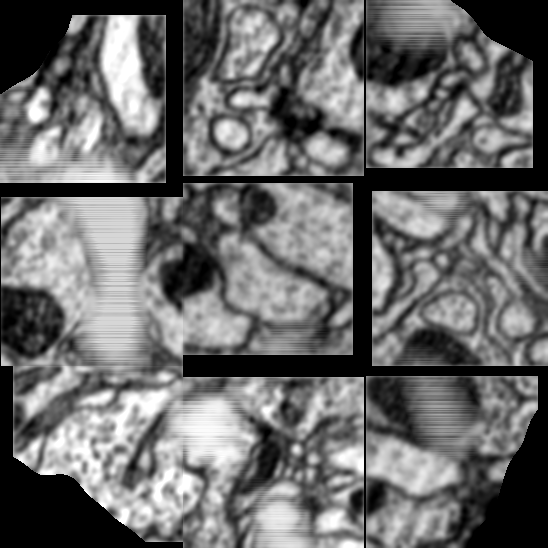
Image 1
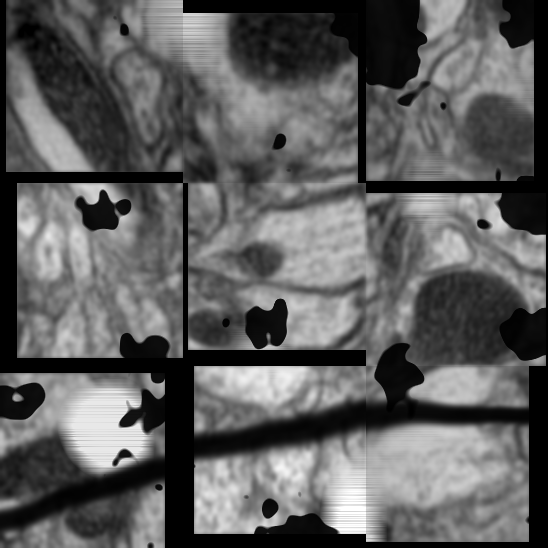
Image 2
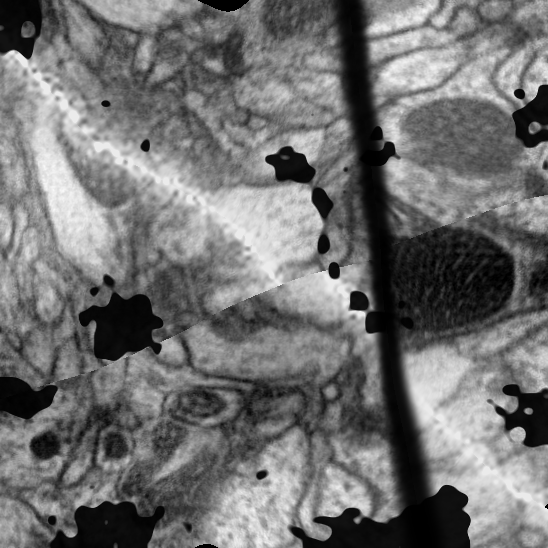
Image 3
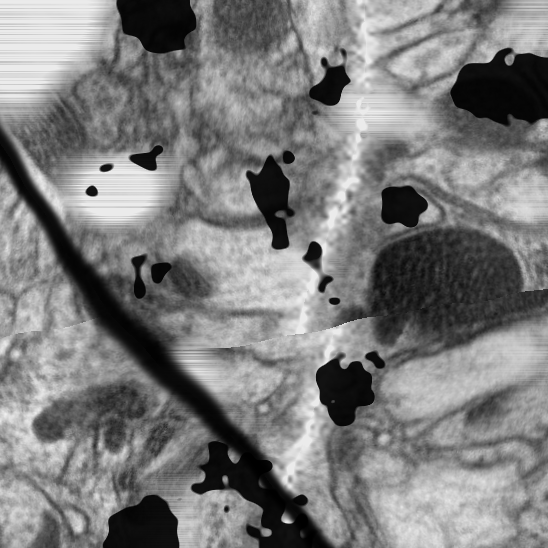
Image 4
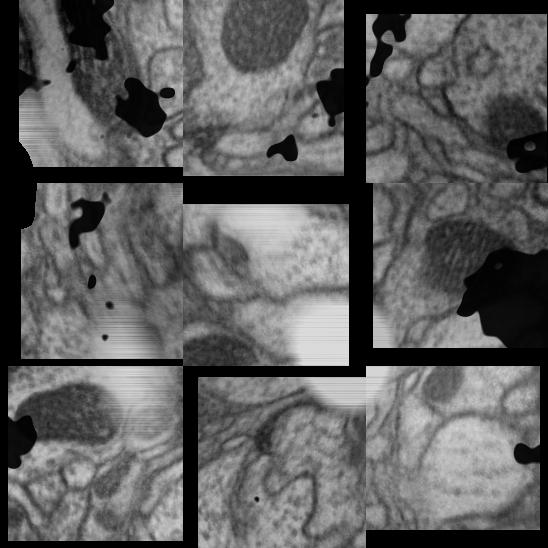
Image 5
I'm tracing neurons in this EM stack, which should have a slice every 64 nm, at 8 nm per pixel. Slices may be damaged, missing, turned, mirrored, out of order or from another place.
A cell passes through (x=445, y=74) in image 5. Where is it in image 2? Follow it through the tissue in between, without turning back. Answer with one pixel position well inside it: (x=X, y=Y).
(x=456, y=69)

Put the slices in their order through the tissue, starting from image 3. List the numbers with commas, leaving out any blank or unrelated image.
3, 4, 2, 1, 5

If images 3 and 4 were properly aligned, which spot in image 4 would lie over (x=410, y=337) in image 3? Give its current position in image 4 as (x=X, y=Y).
(x=453, y=334)

